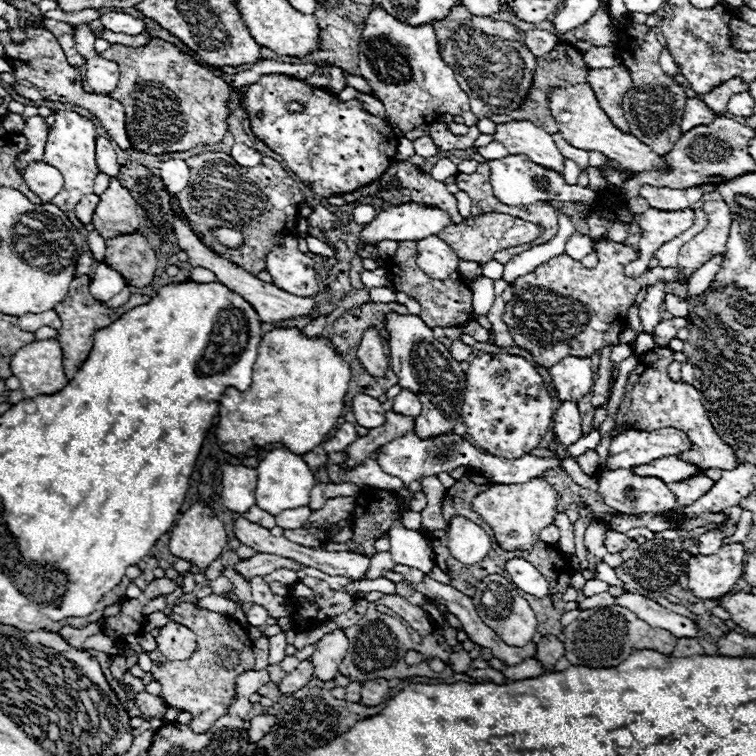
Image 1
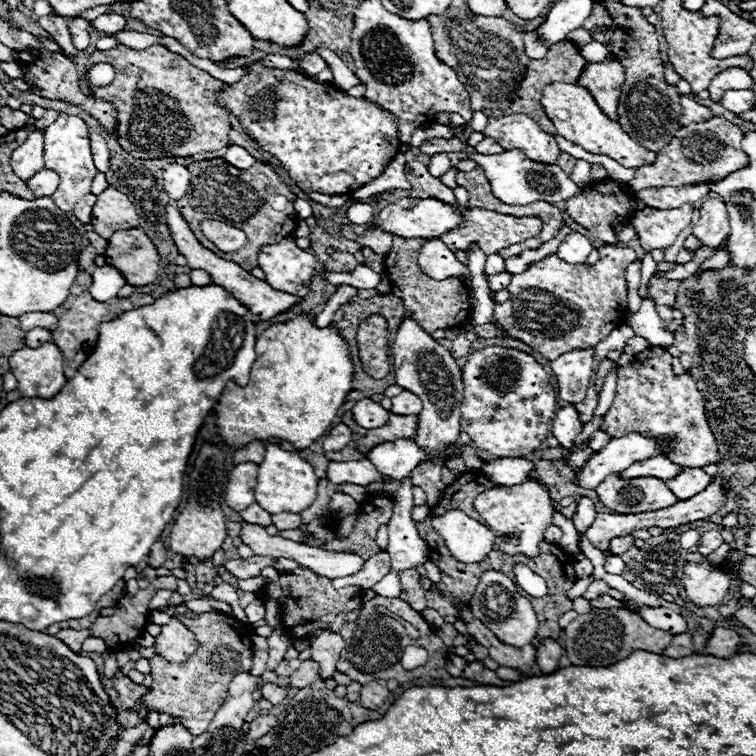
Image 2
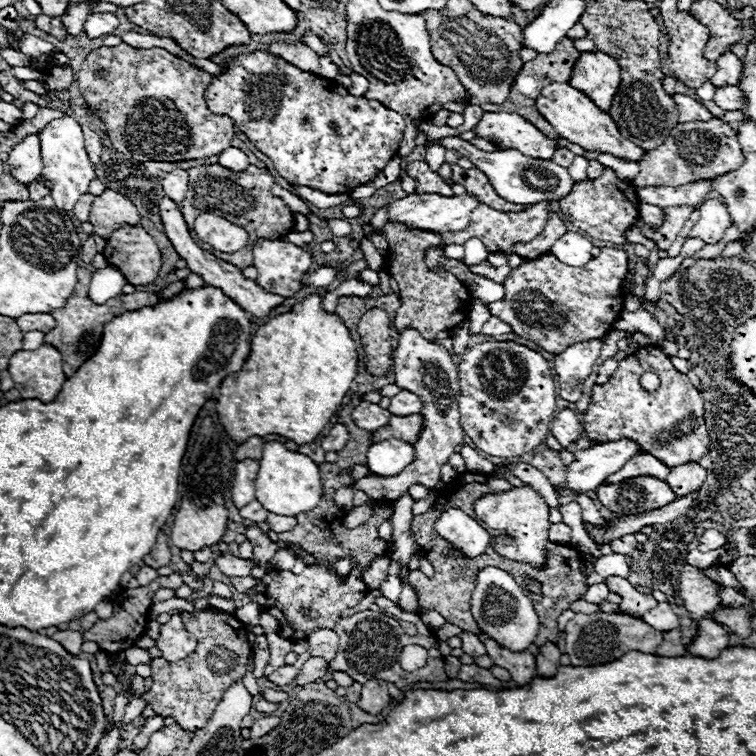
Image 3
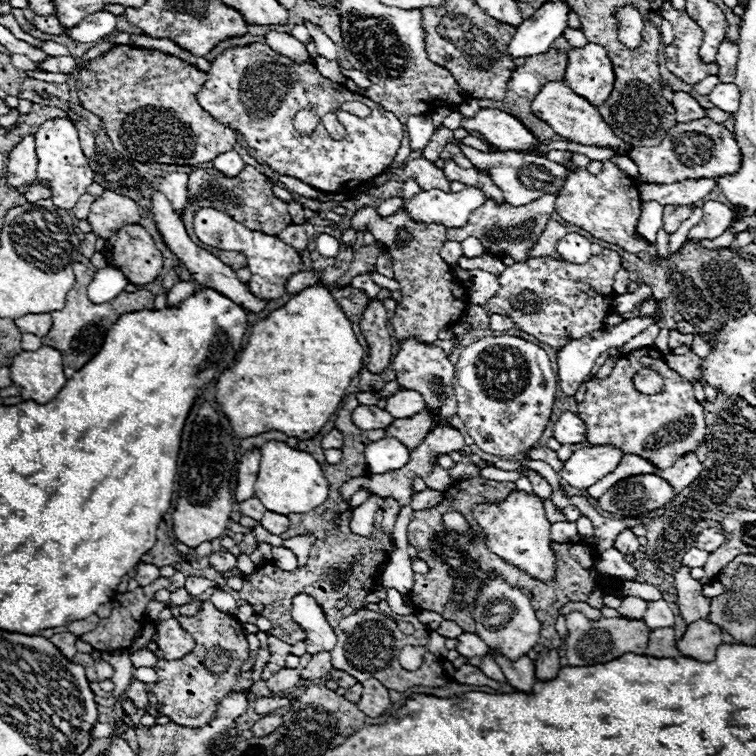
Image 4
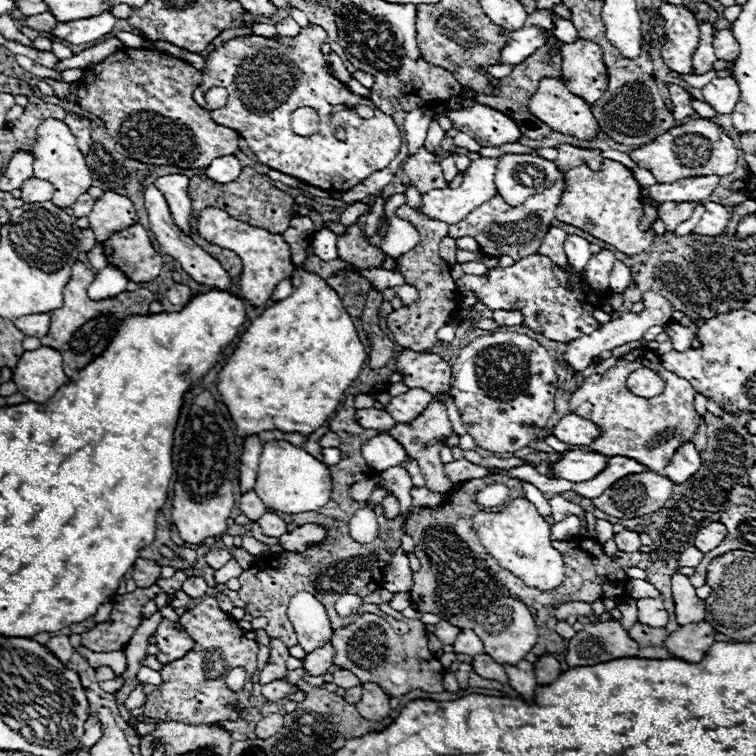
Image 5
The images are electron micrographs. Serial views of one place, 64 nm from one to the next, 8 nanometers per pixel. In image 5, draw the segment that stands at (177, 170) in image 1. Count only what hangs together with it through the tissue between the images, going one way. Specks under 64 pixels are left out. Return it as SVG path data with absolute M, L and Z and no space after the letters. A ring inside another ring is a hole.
M168 174L156 180L156 188L164 194L170 212L174 214L174 222L182 226L184 234L190 234L188 218L192 214L192 204L188 198L188 176L182 174Z

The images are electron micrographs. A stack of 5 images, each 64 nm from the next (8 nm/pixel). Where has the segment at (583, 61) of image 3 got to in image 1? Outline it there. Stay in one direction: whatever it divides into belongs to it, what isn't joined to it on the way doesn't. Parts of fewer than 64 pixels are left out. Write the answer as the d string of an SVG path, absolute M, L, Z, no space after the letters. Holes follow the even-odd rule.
M624 66L618 68L596 68L588 72L588 82L594 86L594 92L598 94L598 102L602 110L606 110L606 116L618 126L624 134L630 134L630 128L624 118L624 110L620 108L624 94L632 88L632 78Z

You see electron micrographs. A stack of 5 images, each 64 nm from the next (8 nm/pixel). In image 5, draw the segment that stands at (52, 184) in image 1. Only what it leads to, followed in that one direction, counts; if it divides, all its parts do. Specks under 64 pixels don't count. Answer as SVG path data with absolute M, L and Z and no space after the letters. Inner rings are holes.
M30 178L30 182L24 182L20 190L22 190L20 198L24 202L30 202L30 204L52 200L52 192L54 192L54 188L52 188L50 182L38 180L38 178Z

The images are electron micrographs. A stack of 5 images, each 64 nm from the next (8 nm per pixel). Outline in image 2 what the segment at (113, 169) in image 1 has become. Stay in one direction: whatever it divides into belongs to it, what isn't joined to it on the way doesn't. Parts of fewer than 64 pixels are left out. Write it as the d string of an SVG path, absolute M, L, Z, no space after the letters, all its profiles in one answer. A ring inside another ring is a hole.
M90 132L90 144L94 150L94 164L98 166L100 172L106 172L110 168L110 148L108 148L106 140L100 134Z

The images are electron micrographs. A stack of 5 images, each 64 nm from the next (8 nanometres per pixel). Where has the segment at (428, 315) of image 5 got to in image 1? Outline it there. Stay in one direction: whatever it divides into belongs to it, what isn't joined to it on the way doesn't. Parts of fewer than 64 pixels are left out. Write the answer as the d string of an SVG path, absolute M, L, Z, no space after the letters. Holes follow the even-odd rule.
M408 240L408 242L398 242L398 252L386 260L386 270L392 278L392 286L398 292L406 292L408 296L416 298L422 306L420 318L426 322L426 326L434 328L434 326L458 326L462 322L468 320L476 320L480 326L484 326L486 330L492 330L492 324L488 320L488 316L480 316L474 318L474 310L472 310L472 290L466 286L464 280L460 278L446 278L446 280L434 280L430 276L426 276L418 264L416 264L416 242Z

